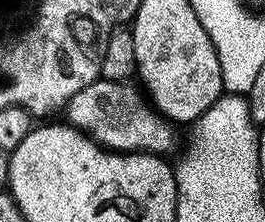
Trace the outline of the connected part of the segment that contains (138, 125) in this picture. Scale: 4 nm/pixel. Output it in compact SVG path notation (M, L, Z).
M99 77L70 99L64 108L64 115L78 130L85 131L95 143L111 151L166 153L170 147L171 124L147 102L137 86L132 86L129 82L114 82Z

